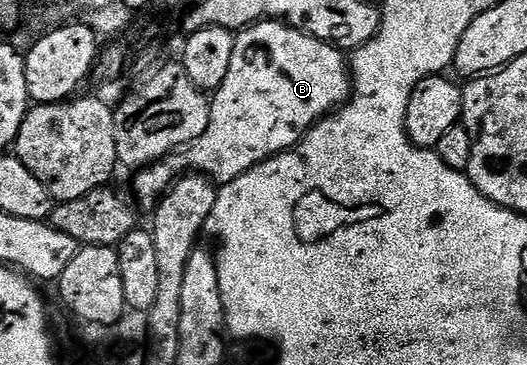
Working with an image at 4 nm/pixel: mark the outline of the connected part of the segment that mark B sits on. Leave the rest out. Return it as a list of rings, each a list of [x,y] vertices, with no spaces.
[[[263,21],[243,27],[234,37],[228,77],[224,77],[224,81],[210,99],[208,129],[181,153],[168,155],[156,163],[151,163],[149,167],[141,168],[135,174],[138,176],[134,179],[133,198],[139,208],[157,207],[159,199],[187,169],[210,176],[218,185],[231,183],[236,177],[248,173],[248,169],[252,169],[258,163],[295,147],[321,119],[347,102],[351,94],[352,76],[347,56],[334,44],[320,41],[281,21]]]

